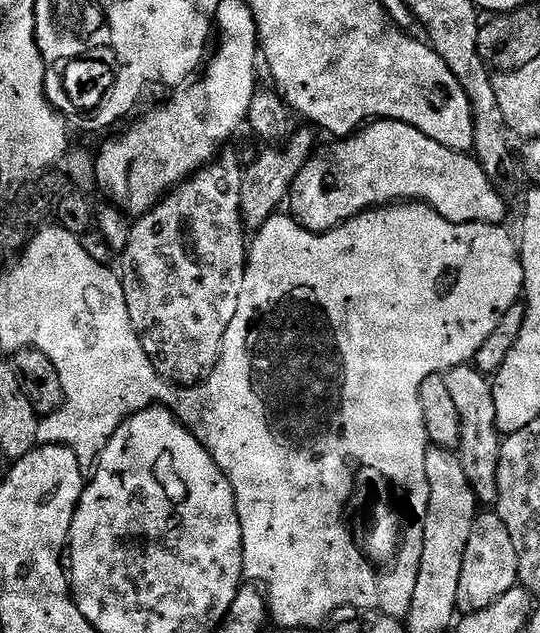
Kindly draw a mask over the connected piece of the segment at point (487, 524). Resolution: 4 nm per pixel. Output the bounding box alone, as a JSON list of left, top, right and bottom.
[457,513,518,616]

